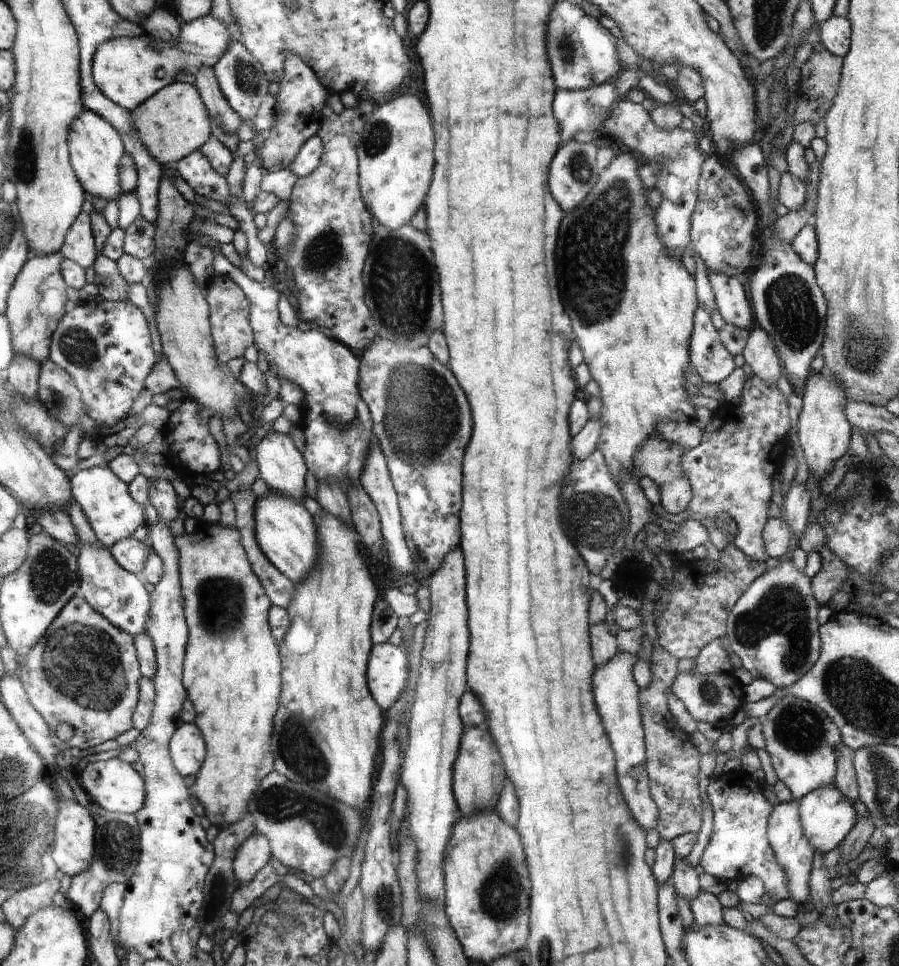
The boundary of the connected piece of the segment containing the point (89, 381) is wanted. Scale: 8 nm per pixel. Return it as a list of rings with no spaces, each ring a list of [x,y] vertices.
[[[102,299],[96,304],[80,302],[59,320],[50,340],[49,358],[72,377],[90,420],[108,426],[114,426],[128,414],[134,400],[140,396],[152,366],[156,366],[159,360],[156,351],[152,349],[146,317],[130,301],[112,302]]]

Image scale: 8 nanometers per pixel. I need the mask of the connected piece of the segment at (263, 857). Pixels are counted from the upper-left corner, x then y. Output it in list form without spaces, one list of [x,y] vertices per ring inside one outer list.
[[[255,832],[247,838],[237,850],[237,857],[233,862],[238,884],[250,882],[266,866],[271,856],[271,846],[263,834]]]

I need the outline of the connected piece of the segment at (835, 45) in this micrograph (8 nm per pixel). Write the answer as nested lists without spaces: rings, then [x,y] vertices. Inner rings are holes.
[[[830,16],[820,24],[822,47],[837,57],[844,58],[852,48],[853,27],[847,17]]]

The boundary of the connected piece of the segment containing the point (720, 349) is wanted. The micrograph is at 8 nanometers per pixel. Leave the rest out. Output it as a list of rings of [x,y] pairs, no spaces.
[[[698,305],[698,310],[694,319],[694,332],[691,343],[693,347],[690,349],[692,368],[700,374],[701,379],[706,384],[721,383],[730,373],[736,368],[734,365],[734,357],[728,350],[725,349],[721,341],[719,332],[712,325],[711,314],[704,308]]]

